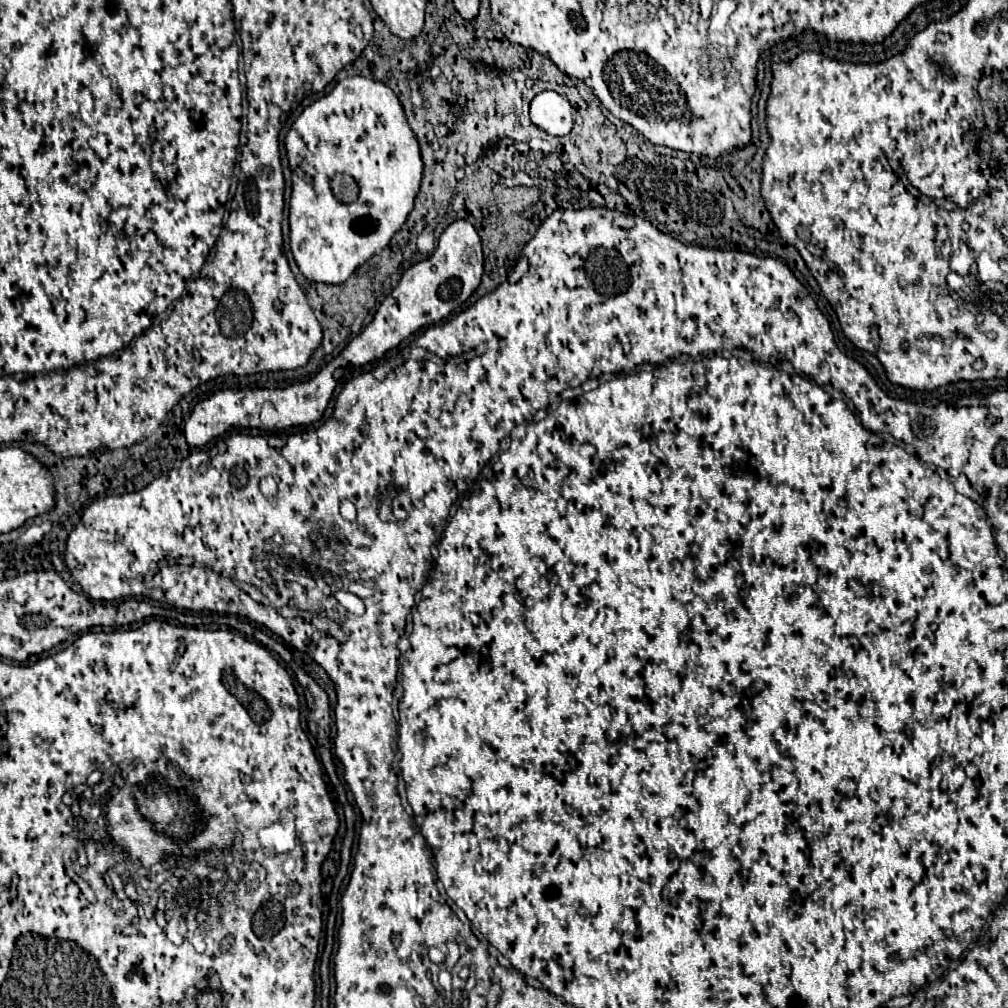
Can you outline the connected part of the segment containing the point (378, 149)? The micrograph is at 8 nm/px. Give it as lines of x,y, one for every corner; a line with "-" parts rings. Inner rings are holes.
348,76
344,80
340,80
334,90
326,96
322,96
320,100
312,102
308,108
304,108
304,112
296,118
296,122
292,124
288,136
286,136
286,152
288,152
288,160
290,160
290,168
292,168
292,198
290,198
290,246
292,246
292,254
296,258
298,268
302,270
302,274
312,280
312,282
324,282
324,284
342,284
350,278
350,274
364,264
368,258
372,258
374,254
382,252
390,238
402,228
402,224
406,222
408,214
414,208
414,200
416,194
420,190
420,182
422,182
422,170
424,170
424,162
422,162
422,154
420,154
420,144
418,138
414,134
414,130
410,128
406,116
404,116
404,108
400,98
394,94
392,88
388,88
386,84
378,82
378,80
368,80
364,76

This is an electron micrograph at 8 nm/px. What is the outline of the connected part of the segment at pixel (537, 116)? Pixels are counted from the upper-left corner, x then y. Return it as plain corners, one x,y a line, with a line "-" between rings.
540,92
534,96
530,102
530,118
550,136
566,136
574,126
568,98
556,92

